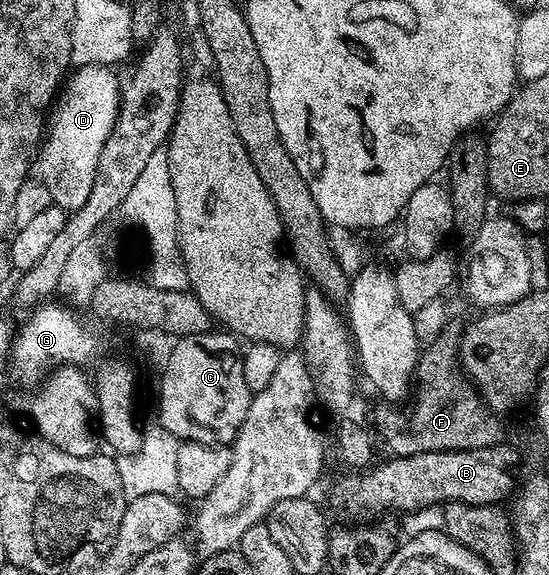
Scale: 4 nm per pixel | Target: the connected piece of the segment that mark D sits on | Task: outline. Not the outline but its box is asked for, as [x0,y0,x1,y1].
[38,65,122,211]

